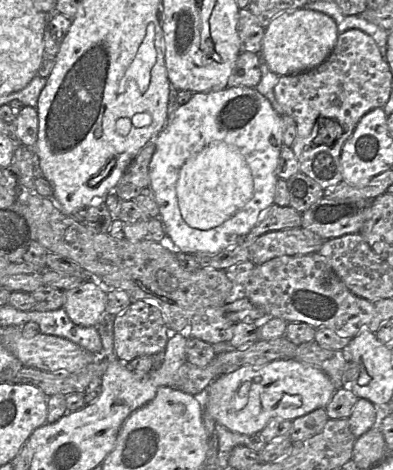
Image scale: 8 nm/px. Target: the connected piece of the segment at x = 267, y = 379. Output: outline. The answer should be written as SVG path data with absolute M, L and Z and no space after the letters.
M294 358L273 360L263 366L245 365L214 380L202 395L202 419L208 413L227 429L252 436L275 417L294 420L315 409L325 408L335 387L319 368Z

